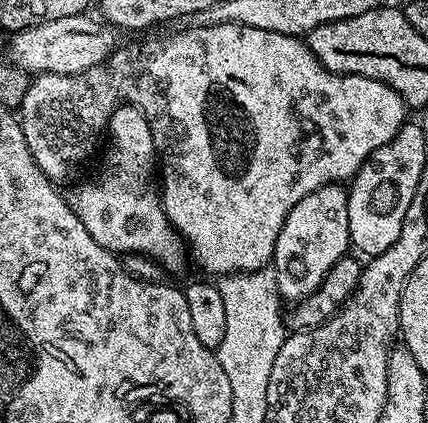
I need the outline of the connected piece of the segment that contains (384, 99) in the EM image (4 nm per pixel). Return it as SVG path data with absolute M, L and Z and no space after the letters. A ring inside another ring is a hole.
M206 24L192 27L186 32L177 32L166 40L151 43L149 52L139 53L134 60L124 50L114 52L111 57L113 68L109 68L110 66L92 68L79 73L78 76L46 72L34 75L30 79L27 94L23 94L23 102L19 109L23 138L27 138L27 150L31 150L39 170L43 170L46 178L54 182L62 182L61 180L68 178L72 168L79 167L96 150L100 140L102 143L113 112L121 107L123 102L133 105L143 113L151 126L153 146L159 157L161 202L165 205L167 218L183 237L192 263L194 260L207 275L213 276L209 278L232 276L235 272L254 272L266 267L272 261L279 230L283 230L283 222L287 222L287 214L291 214L295 202L307 198L307 194L319 190L324 184L352 181L365 159L381 146L387 146L387 142L391 142L391 138L395 138L397 131L406 123L407 105L397 91L375 78L329 72L318 62L317 55L309 49L304 39L287 34L275 34L271 30L255 30L253 26L238 24Z

